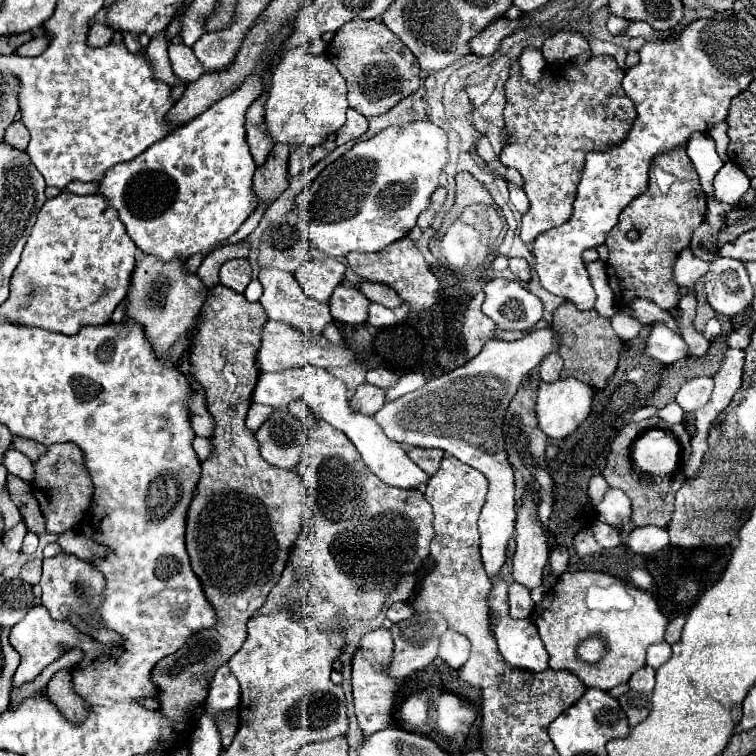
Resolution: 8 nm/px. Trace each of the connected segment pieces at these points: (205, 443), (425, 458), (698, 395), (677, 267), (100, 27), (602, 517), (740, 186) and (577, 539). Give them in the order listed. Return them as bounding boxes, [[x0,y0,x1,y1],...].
[[194,438,212,460],[408,448,444,476],[676,378,712,412],[674,248,708,288],[88,24,114,46],[596,488,634,540],[714,160,750,204],[574,528,602,556]]

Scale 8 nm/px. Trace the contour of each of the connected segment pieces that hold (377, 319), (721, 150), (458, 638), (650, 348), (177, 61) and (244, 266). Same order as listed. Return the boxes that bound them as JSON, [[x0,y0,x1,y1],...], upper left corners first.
[[368,302,398,328],[708,122,728,162],[438,632,470,670],[644,322,688,364],[170,44,204,82],[220,258,252,292]]

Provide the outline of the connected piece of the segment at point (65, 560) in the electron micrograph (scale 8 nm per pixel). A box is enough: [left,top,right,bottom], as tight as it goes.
[42,552,104,628]

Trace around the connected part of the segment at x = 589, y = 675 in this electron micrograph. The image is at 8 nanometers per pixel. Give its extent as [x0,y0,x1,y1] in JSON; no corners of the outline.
[530,570,668,690]

